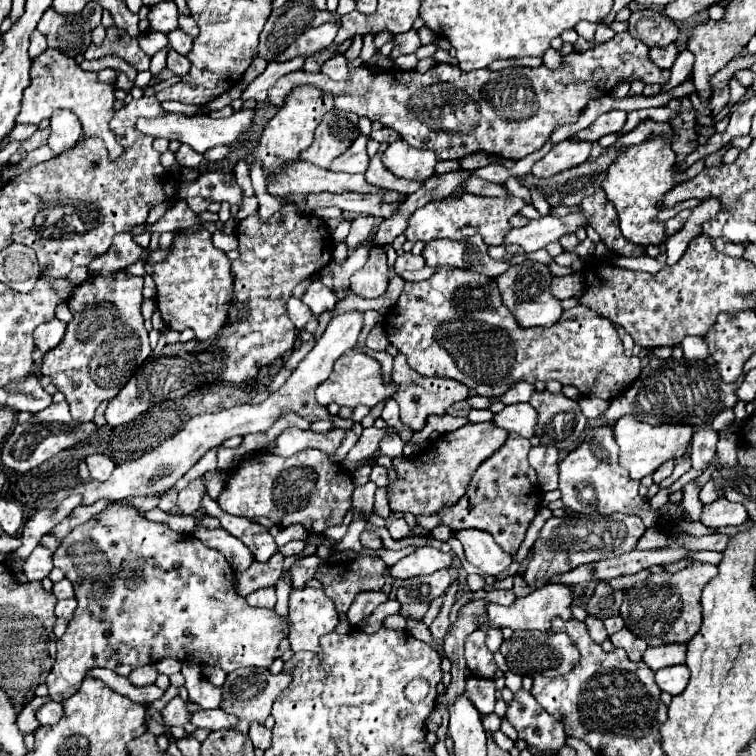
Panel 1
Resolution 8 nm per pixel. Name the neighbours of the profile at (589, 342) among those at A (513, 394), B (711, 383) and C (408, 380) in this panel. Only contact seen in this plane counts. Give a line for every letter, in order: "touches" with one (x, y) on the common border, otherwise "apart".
A: touches (515, 384)
B: touches (628, 387)
C: touches (431, 376)

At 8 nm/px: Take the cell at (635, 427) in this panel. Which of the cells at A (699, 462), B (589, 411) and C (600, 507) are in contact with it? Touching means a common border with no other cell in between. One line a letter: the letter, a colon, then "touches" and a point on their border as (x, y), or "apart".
A: touches (690, 441)
B: apart
C: touches (617, 457)

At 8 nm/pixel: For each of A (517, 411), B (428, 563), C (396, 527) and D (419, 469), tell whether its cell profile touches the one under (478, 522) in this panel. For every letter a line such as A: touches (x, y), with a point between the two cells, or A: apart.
A: touches (519, 434)
B: apart
C: apart
D: touches (473, 474)

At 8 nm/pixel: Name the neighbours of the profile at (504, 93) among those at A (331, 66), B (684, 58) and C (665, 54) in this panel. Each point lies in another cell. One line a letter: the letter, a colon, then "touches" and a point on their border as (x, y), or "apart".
A: touches (334, 79)
B: touches (669, 78)
C: touches (654, 63)

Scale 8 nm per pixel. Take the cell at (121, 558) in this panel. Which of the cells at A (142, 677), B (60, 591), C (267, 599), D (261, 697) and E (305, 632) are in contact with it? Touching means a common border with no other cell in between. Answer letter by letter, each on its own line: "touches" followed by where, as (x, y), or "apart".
A: touches (139, 666)
B: touches (71, 585)
C: touches (256, 606)
D: touches (248, 666)
E: touches (289, 626)

